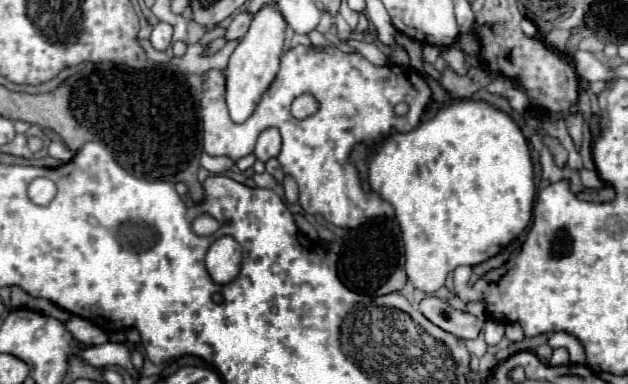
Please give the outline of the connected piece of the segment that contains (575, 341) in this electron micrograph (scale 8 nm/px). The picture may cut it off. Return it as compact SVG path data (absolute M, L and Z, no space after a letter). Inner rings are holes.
M564 331L552 333L550 339L548 339L548 345L550 345L552 349L564 347L564 349L568 351L568 355L570 355L570 363L574 363L574 365L586 365L584 345L582 345L582 341L580 341L578 337L574 337L574 335L570 335L570 333L564 333Z

